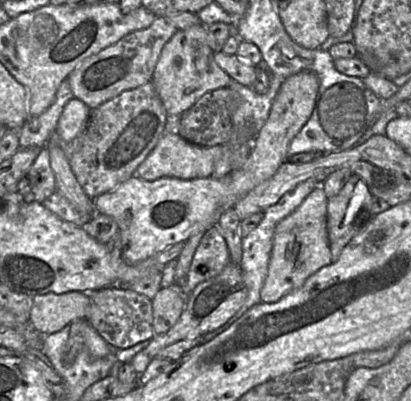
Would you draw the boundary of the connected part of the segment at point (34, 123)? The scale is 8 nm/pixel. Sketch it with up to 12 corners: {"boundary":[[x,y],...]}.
{"boundary":[[67,78],[53,104],[18,131],[20,148],[43,147],[73,99]]}

